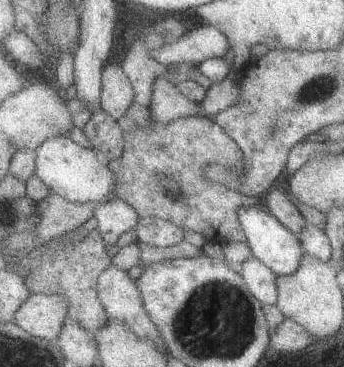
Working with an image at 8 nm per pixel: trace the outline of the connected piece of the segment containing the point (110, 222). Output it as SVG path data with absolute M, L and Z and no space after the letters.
M115 198L107 204L97 204L95 220L97 220L97 228L101 230L107 246L115 246L115 242L121 240L123 234L139 228L141 216L131 204Z

